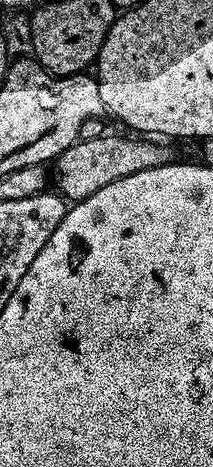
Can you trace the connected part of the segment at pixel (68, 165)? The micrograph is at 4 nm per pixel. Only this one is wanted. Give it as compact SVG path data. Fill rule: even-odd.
M105 135L75 141L54 162L55 188L69 202L85 201L90 195L94 195L94 191L102 191L102 187L110 187L110 183L126 179L126 175L138 175L138 171L150 171L154 167L170 165L177 160L175 151L168 146L171 144L163 140L150 141L140 135L128 136L132 137Z

